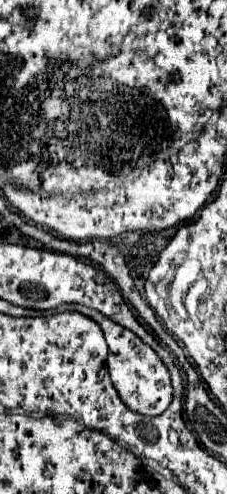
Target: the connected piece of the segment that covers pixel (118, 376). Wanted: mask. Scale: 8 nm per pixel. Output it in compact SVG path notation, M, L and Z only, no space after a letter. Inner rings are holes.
M113 320L107 322L107 338L105 340L109 346L107 370L109 370L115 390L119 392L121 400L125 402L125 406L143 416L163 414L173 400L171 374L169 374L167 366L163 364L163 360L139 336L135 336L133 332L127 332L123 326L119 326Z

